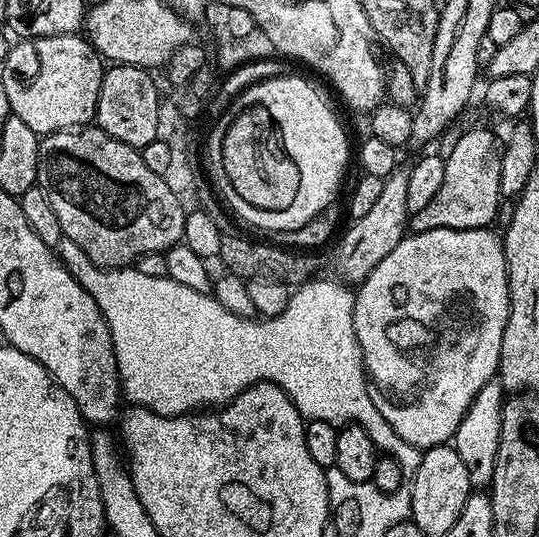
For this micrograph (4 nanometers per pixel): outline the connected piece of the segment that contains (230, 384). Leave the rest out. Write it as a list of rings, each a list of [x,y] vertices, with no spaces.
[[[65,239],[61,241],[56,252],[58,258],[64,263],[64,267],[68,267],[68,271],[76,279],[76,283],[80,283],[80,287],[84,287],[84,291],[88,291],[88,295],[92,295],[92,299],[96,299],[96,307],[100,307],[100,311],[108,323],[108,331],[112,335],[112,347],[116,355],[118,381],[122,384],[123,398],[127,402],[130,400],[129,404],[131,406],[147,409],[161,417],[185,417],[188,413],[202,411],[207,407],[221,407],[258,381],[271,381],[271,383],[279,385],[283,389],[288,395],[288,399],[292,399],[292,403],[298,408],[299,415],[306,421],[323,421],[339,427],[345,424],[362,425],[364,431],[368,431],[368,435],[372,439],[374,446],[377,447],[379,454],[391,457],[400,465],[404,481],[409,483],[414,480],[416,468],[420,467],[421,450],[415,448],[412,443],[406,442],[405,439],[400,439],[400,435],[396,435],[396,431],[392,431],[391,424],[388,423],[384,415],[377,410],[375,403],[372,402],[370,382],[366,375],[366,364],[363,363],[363,352],[360,351],[360,343],[359,339],[356,338],[356,327],[354,326],[355,294],[351,290],[349,293],[345,289],[347,286],[341,280],[338,280],[338,282],[311,279],[305,285],[299,285],[291,292],[288,299],[288,307],[284,307],[284,311],[280,311],[280,315],[265,319],[255,319],[254,317],[234,315],[231,311],[226,311],[210,293],[192,291],[192,287],[184,287],[184,283],[176,283],[171,277],[140,275],[140,271],[136,267],[102,269],[99,265],[93,265],[88,259],[88,255],[84,255],[84,251],[80,251],[80,246],[71,241]]]

